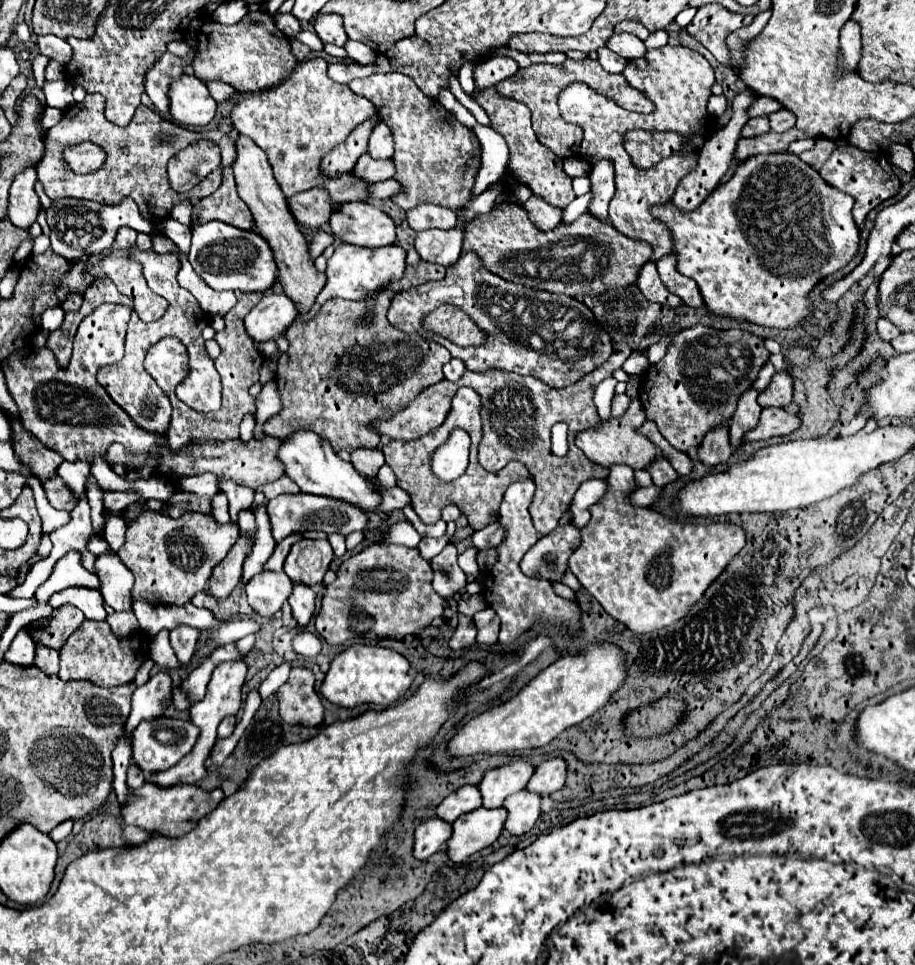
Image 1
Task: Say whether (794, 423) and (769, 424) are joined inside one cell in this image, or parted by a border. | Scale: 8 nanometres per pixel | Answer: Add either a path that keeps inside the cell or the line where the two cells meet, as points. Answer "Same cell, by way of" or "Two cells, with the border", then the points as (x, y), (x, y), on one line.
Same cell, by way of (781, 424)

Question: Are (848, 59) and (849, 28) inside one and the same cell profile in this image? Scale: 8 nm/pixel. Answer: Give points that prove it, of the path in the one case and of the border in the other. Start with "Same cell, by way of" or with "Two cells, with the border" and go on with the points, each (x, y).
Same cell, by way of (848, 44)

